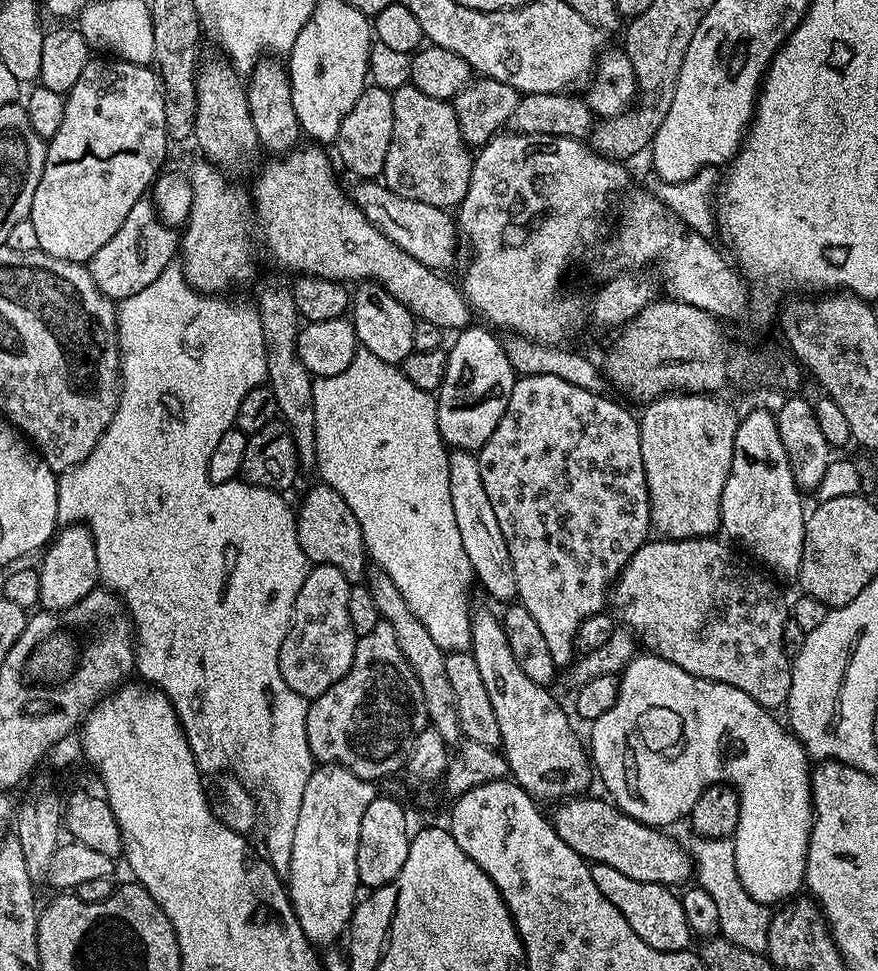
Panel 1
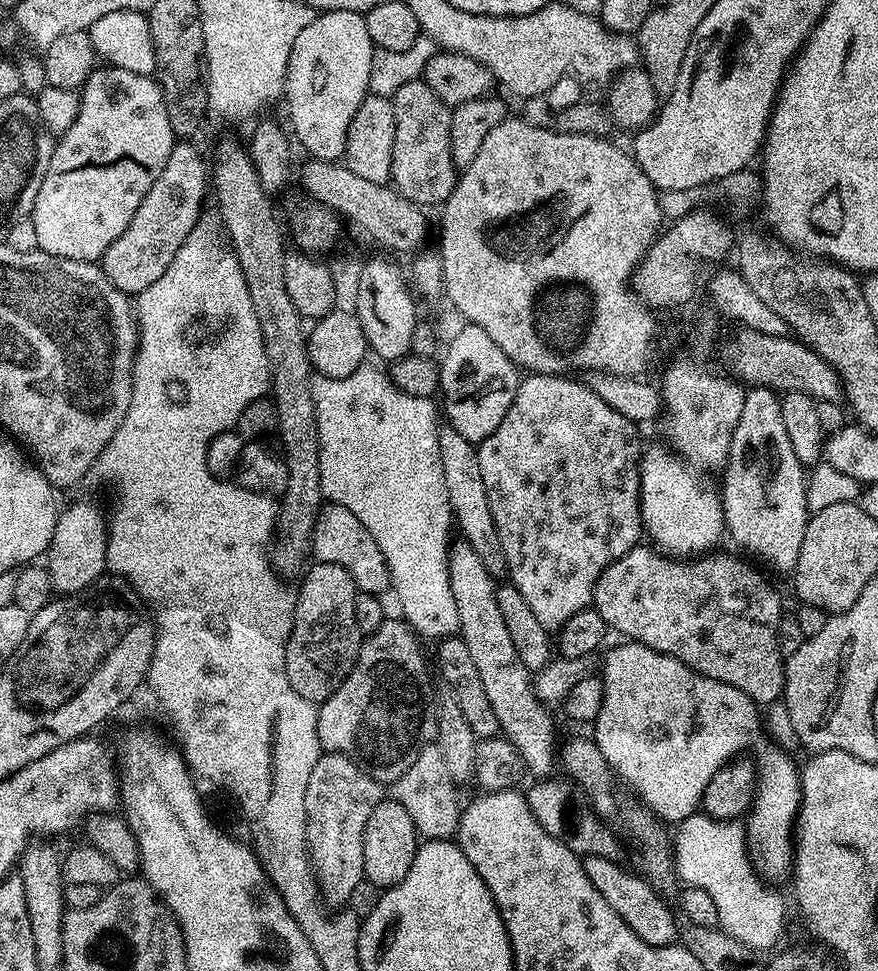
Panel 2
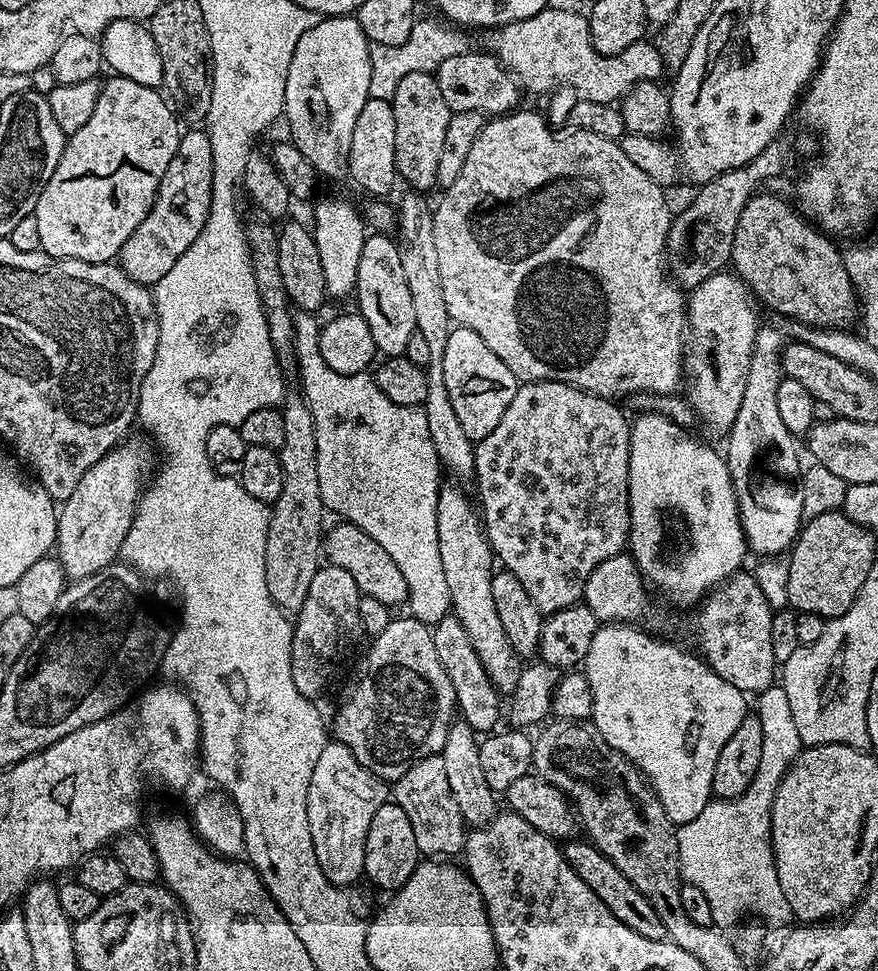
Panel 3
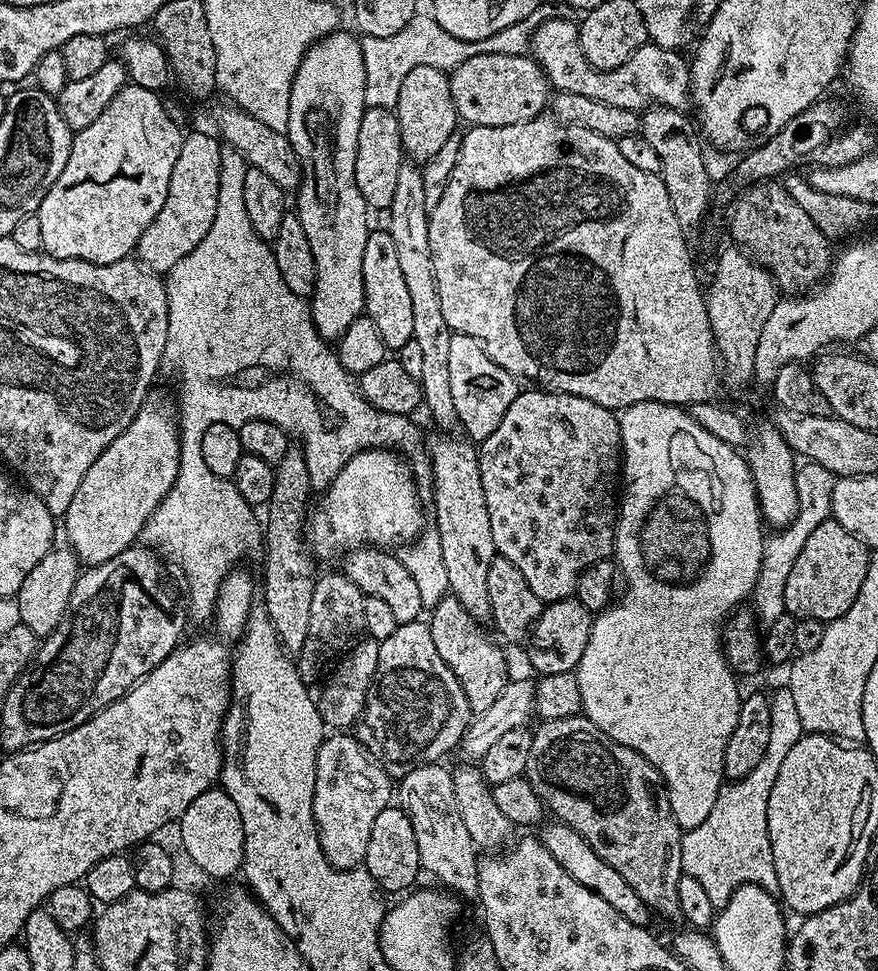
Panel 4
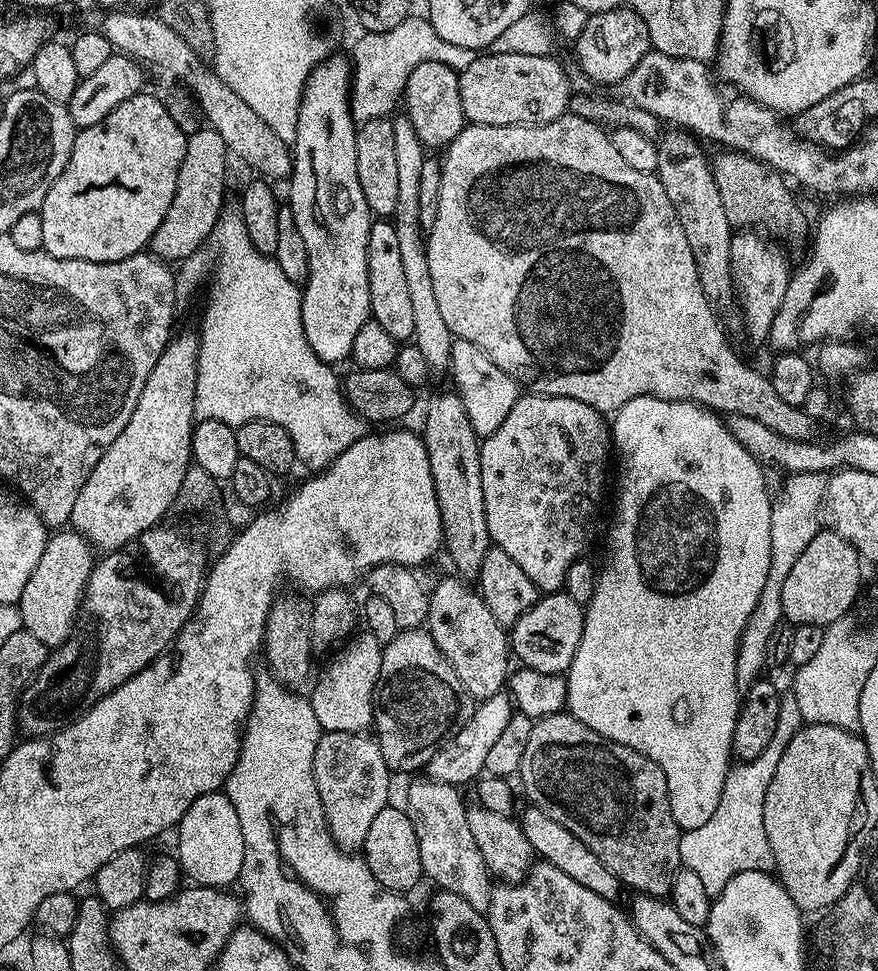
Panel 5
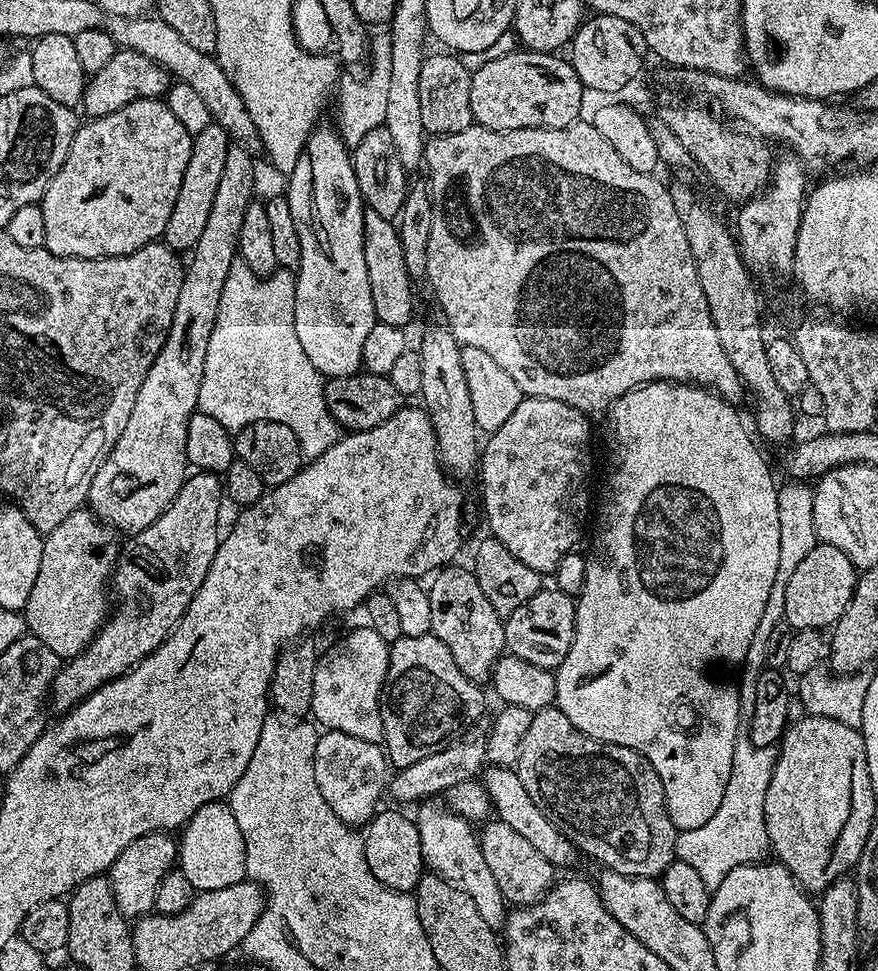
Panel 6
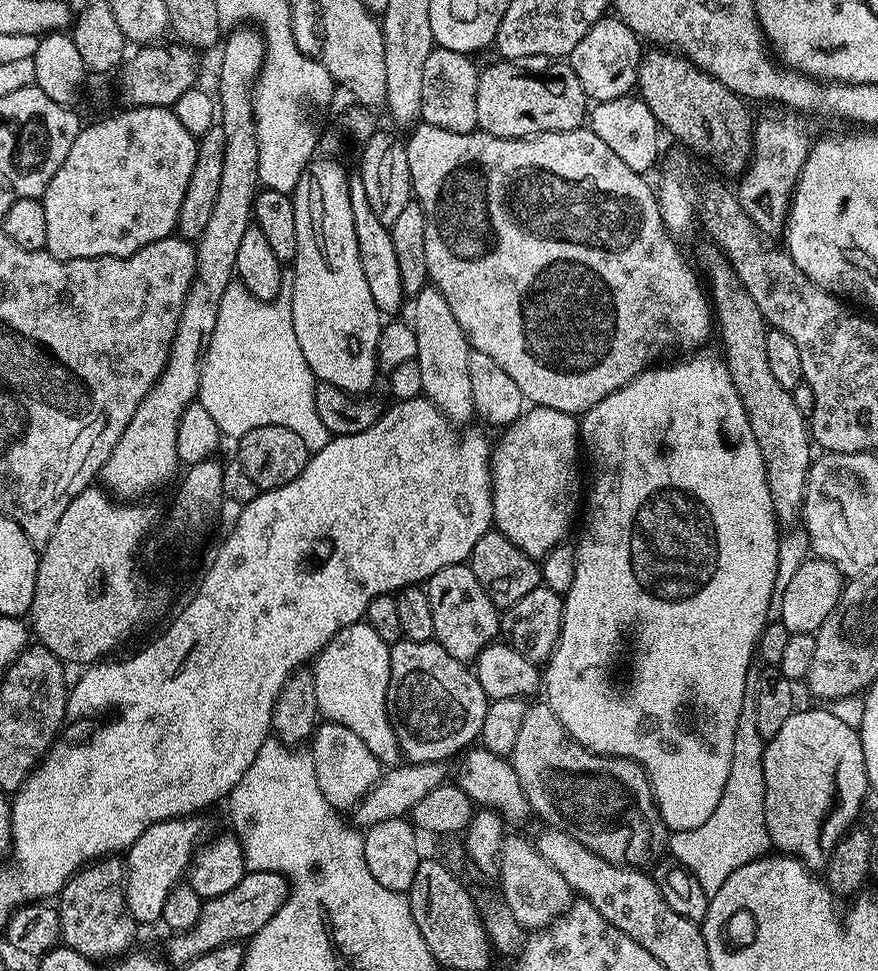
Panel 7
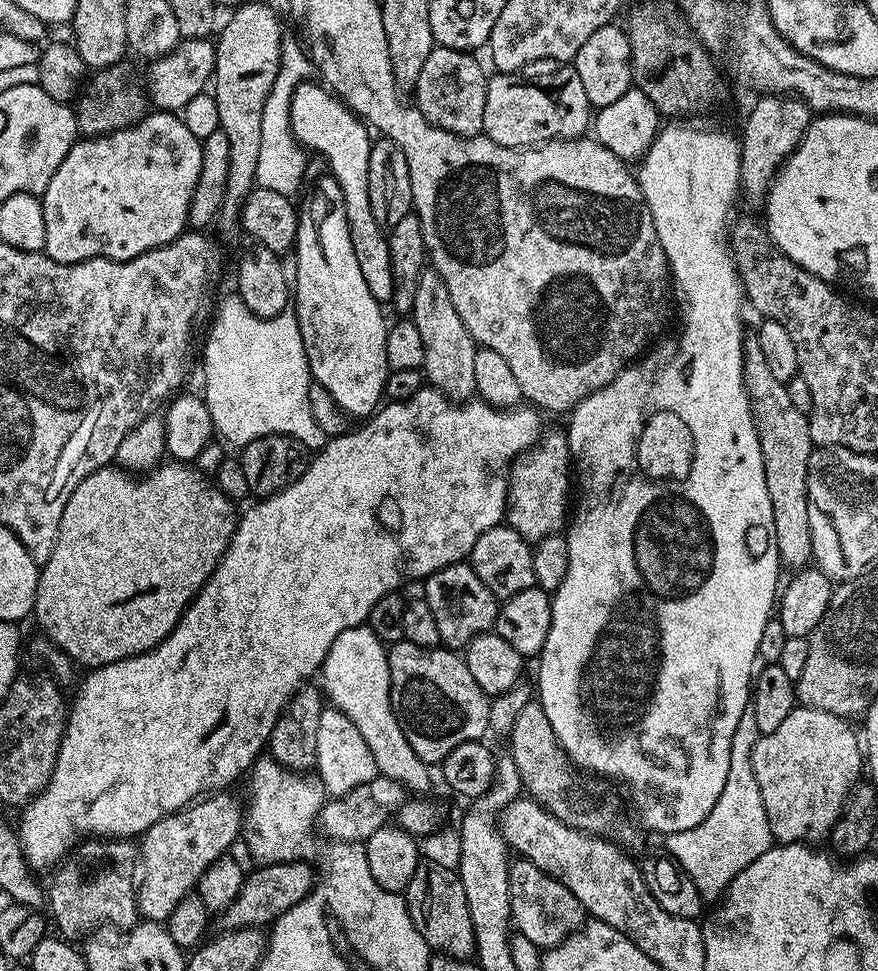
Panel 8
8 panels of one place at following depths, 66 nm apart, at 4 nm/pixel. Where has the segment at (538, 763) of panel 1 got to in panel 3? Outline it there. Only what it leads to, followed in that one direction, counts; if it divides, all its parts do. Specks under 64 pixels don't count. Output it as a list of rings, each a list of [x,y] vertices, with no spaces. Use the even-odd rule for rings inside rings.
[[[444,482],[440,485],[438,554],[442,557],[446,590],[450,590],[450,612],[462,622],[466,634],[470,634],[470,642],[474,645],[474,652],[478,654],[478,662],[482,662],[497,692],[512,694],[515,693],[516,683],[520,678],[522,660],[516,655],[510,638],[506,638],[506,630],[502,630],[502,621],[498,619],[498,610],[494,607],[494,593],[490,586],[494,571],[492,543],[484,533],[481,513],[473,497],[469,496],[456,484]]]

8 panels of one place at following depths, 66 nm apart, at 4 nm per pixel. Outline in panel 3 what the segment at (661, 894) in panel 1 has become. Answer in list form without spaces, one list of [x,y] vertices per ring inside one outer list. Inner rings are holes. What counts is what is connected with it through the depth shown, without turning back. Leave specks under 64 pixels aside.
[[[573,838],[567,841],[563,845],[563,850],[566,862],[570,862],[570,868],[574,870],[574,874],[578,874],[578,878],[582,878],[582,882],[586,882],[586,886],[590,886],[590,890],[594,890],[594,894],[598,894],[598,898],[602,898],[602,902],[606,902],[606,910],[610,910],[610,914],[614,914],[614,918],[618,918],[618,922],[626,922],[626,926],[630,926],[630,930],[634,930],[634,934],[642,934],[642,938],[665,939],[666,933],[662,926],[662,918],[658,918],[654,906],[650,906],[650,902],[646,902],[646,898],[642,898],[642,894],[638,894],[638,890],[630,882],[630,878],[626,878],[626,874],[622,874],[618,870],[618,866],[614,866],[614,862],[610,862],[610,858],[606,858],[584,838]]]

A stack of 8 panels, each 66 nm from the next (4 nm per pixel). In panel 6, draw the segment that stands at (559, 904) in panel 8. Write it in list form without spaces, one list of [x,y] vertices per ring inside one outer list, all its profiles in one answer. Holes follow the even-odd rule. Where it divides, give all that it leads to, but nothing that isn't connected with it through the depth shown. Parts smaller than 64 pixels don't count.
[[[492,818],[481,828],[484,829],[479,829],[478,835],[482,854],[490,865],[490,871],[494,874],[498,890],[502,890],[505,901],[512,906],[539,904],[557,879],[557,869],[546,862],[546,858],[542,858],[542,854],[538,854],[538,850],[534,850],[530,842],[526,842],[522,834],[517,834],[511,826],[506,826],[506,822]]]

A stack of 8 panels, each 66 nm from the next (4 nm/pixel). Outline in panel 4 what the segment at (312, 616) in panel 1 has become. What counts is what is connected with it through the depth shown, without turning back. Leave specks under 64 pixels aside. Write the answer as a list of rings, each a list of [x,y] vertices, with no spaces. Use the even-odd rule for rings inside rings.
[[[343,571],[328,572],[325,576],[323,573],[317,579],[314,598],[310,601],[310,626],[306,630],[302,650],[298,653],[300,677],[305,682],[318,679],[320,672],[327,673],[334,662],[339,661],[353,641],[364,632],[364,597],[364,592],[358,590],[358,586],[354,586],[354,582],[350,582],[350,578]]]

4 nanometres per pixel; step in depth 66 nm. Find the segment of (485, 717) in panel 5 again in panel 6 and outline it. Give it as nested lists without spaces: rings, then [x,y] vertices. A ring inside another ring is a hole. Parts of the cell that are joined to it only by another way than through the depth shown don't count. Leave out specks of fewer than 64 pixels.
[[[477,722],[461,732],[452,743],[438,749],[434,754],[414,762],[414,766],[399,769],[390,780],[390,796],[401,800],[404,804],[415,805],[429,798],[440,798],[450,786],[457,782],[477,779],[486,764],[486,742],[488,741],[488,728]]]

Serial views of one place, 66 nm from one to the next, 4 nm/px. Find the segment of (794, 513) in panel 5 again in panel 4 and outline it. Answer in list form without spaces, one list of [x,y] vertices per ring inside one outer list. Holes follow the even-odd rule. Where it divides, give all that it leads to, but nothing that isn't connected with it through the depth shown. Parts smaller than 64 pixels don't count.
[[[805,461],[796,471],[795,489],[798,491],[798,510],[795,518],[787,527],[777,529],[766,539],[763,548],[762,564],[759,566],[758,578],[752,590],[751,601],[757,619],[766,625],[780,618],[785,612],[785,590],[790,578],[794,559],[798,558],[803,543],[810,538],[811,531],[831,517],[833,490],[838,479],[832,471],[812,461]]]

